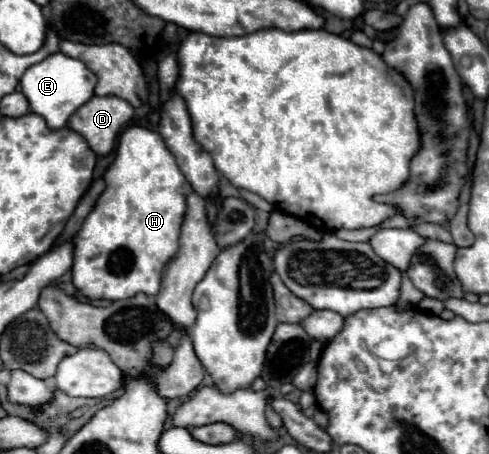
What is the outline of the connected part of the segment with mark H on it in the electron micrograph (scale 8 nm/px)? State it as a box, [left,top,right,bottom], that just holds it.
[73,126,193,300]

